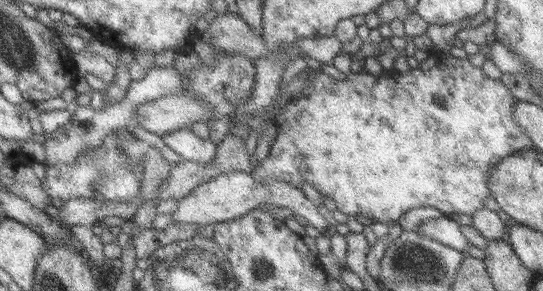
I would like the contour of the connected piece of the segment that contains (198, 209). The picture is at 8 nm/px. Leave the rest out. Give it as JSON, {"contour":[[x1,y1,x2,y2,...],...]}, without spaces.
{"contour":[[244,171,222,173,220,176,196,188,191,194,178,202,178,207,173,211,174,222,200,226,206,226,206,224,216,225,217,223,242,218,245,214,258,209,260,204,264,203,282,208,297,219,304,217,308,224,322,232,322,234,329,235,332,232,331,225,320,214,316,204,300,188,295,188,288,182,279,182,276,179,268,179,267,182,259,184,256,177,254,177,254,172]]}

